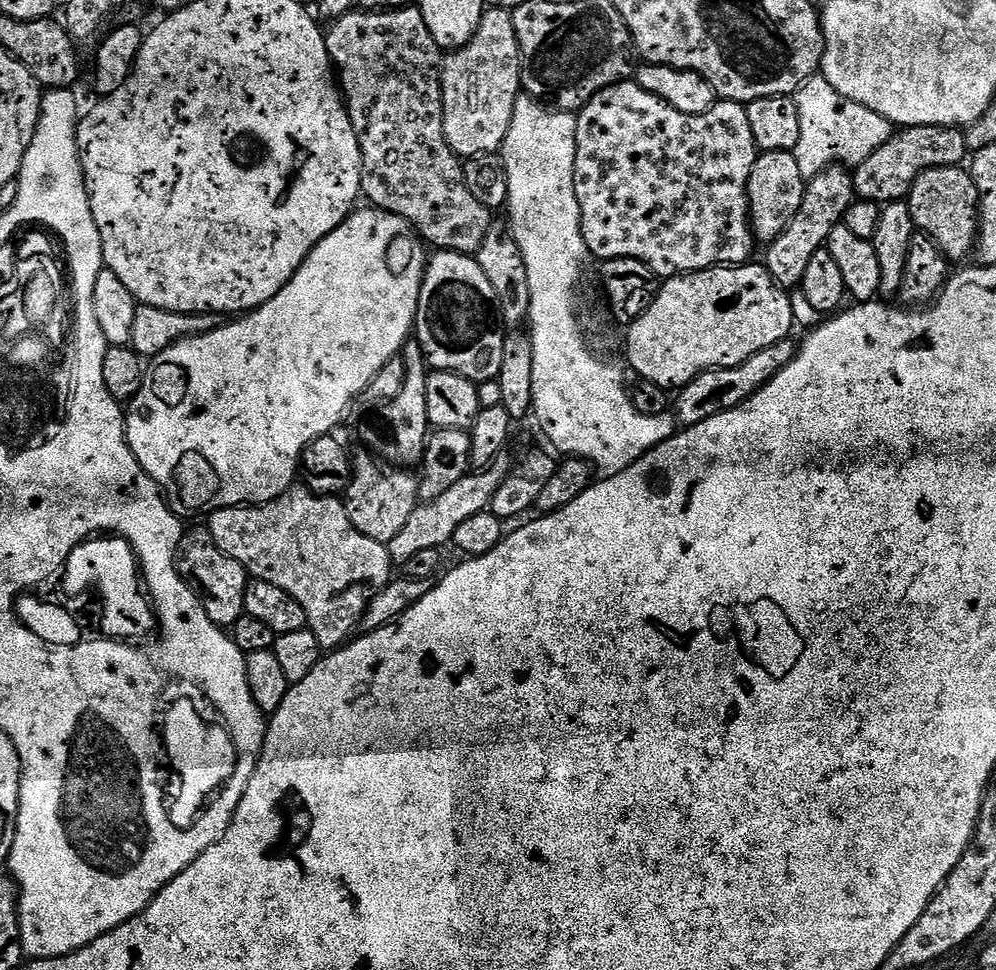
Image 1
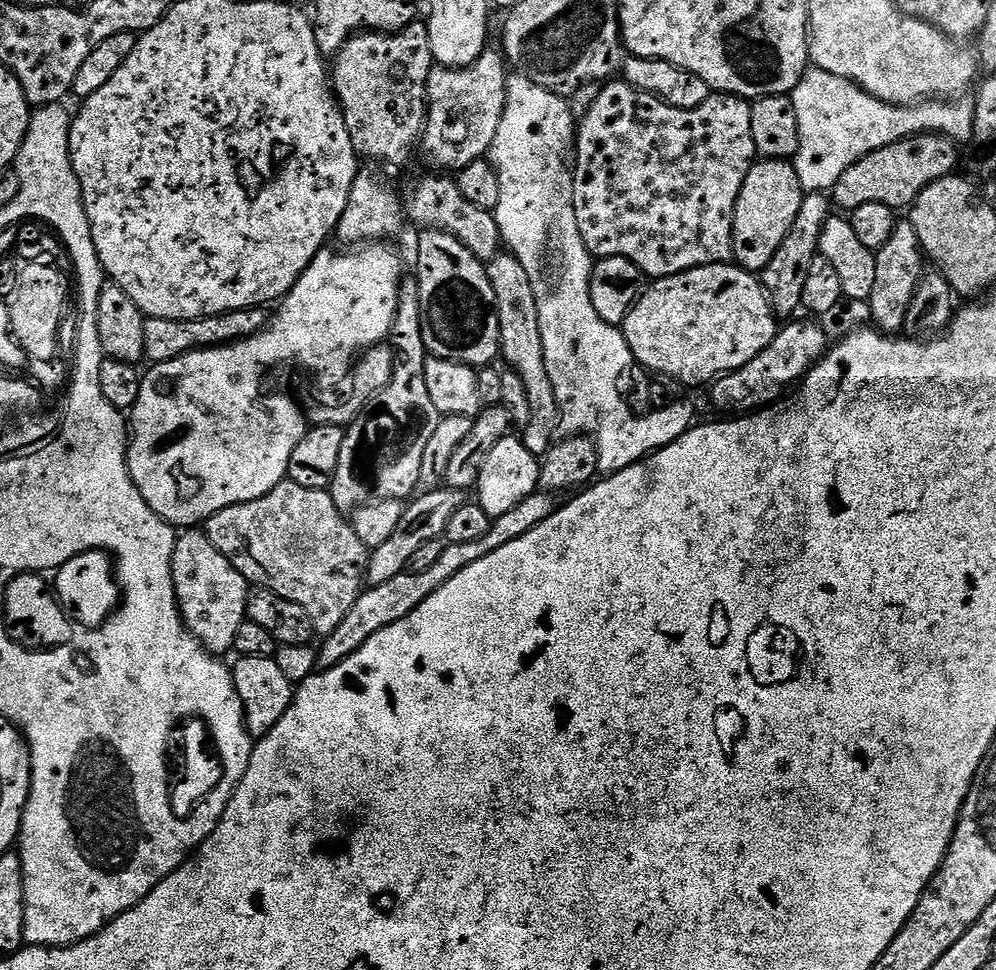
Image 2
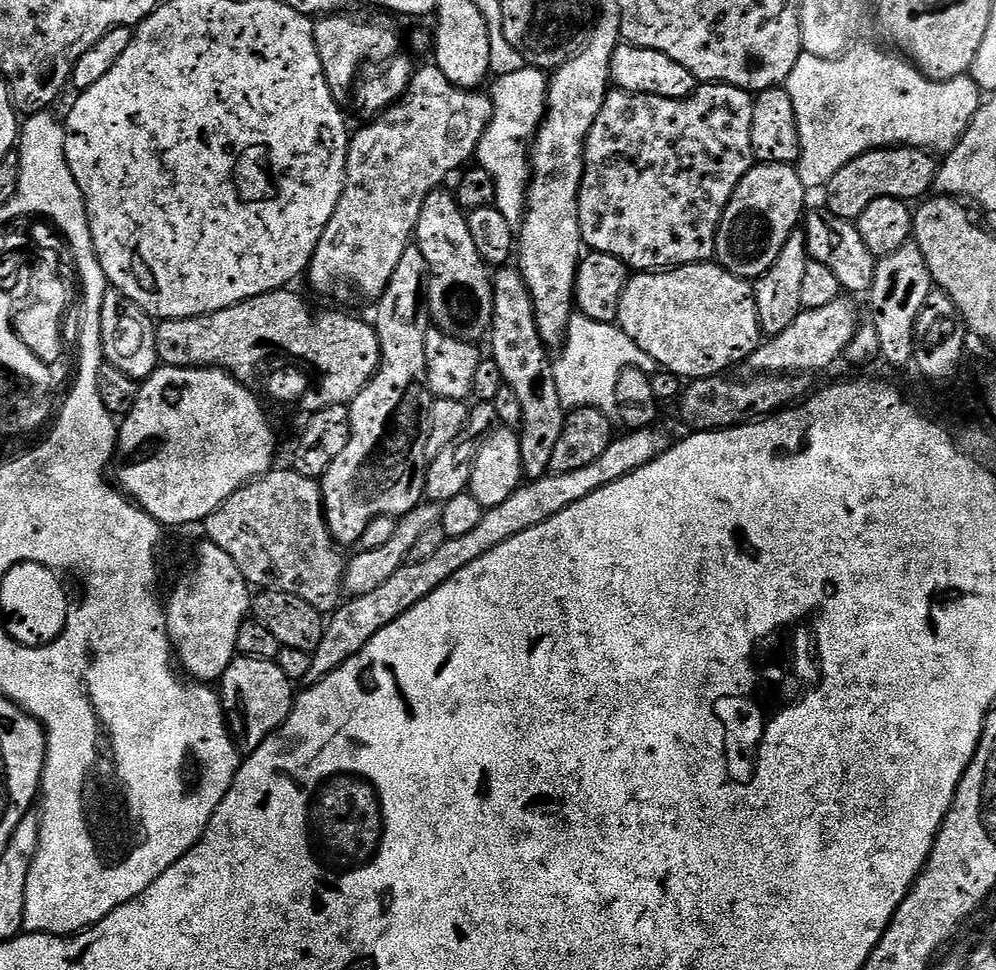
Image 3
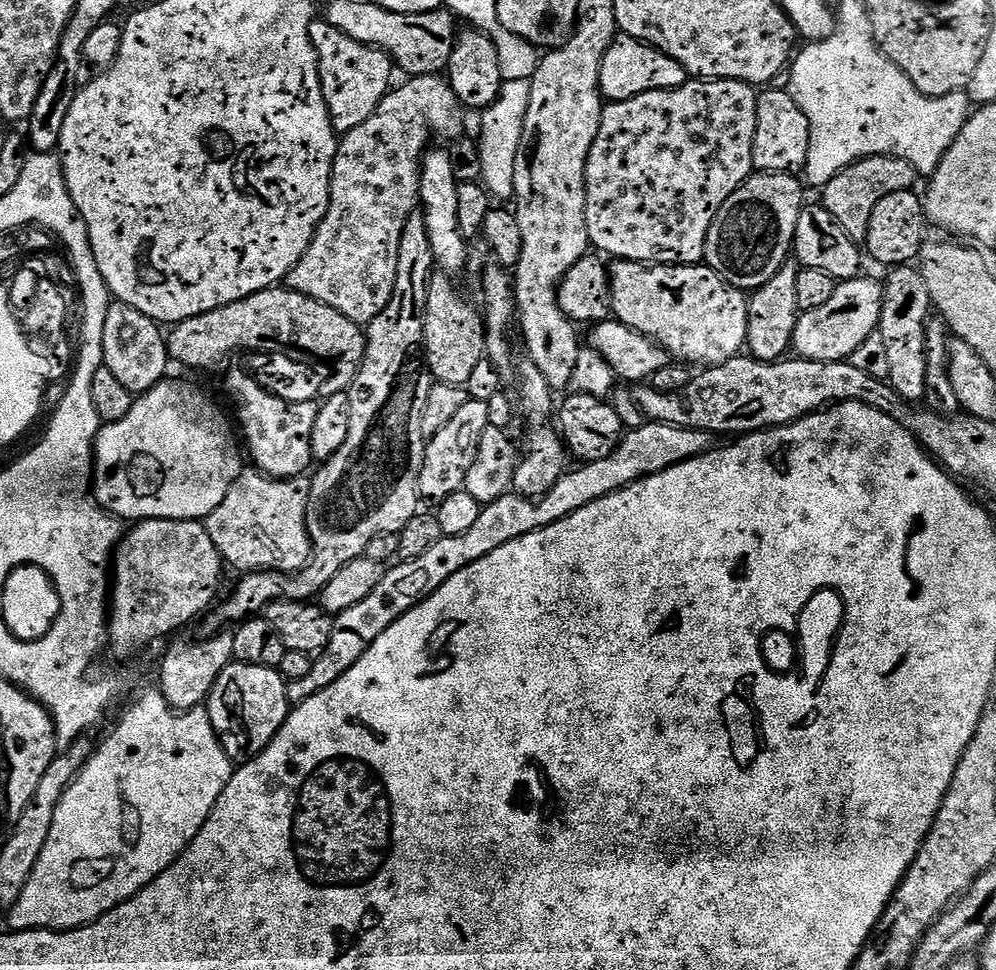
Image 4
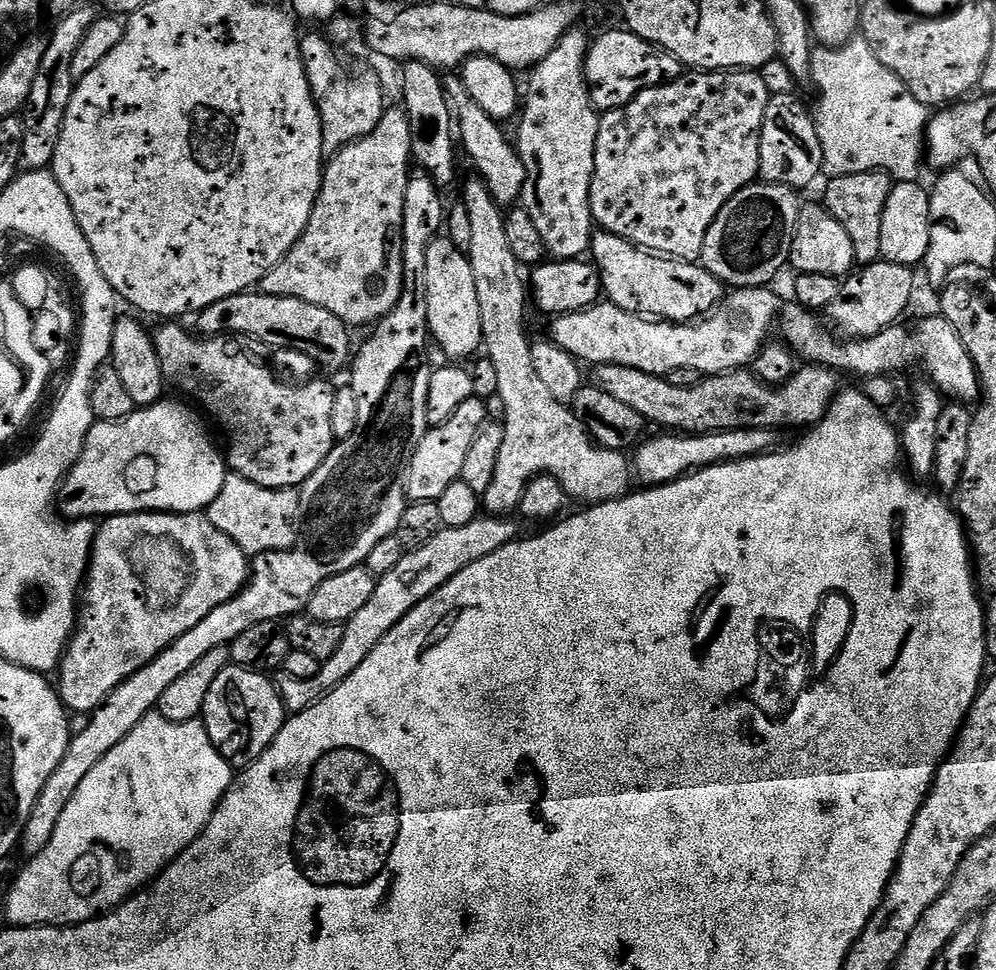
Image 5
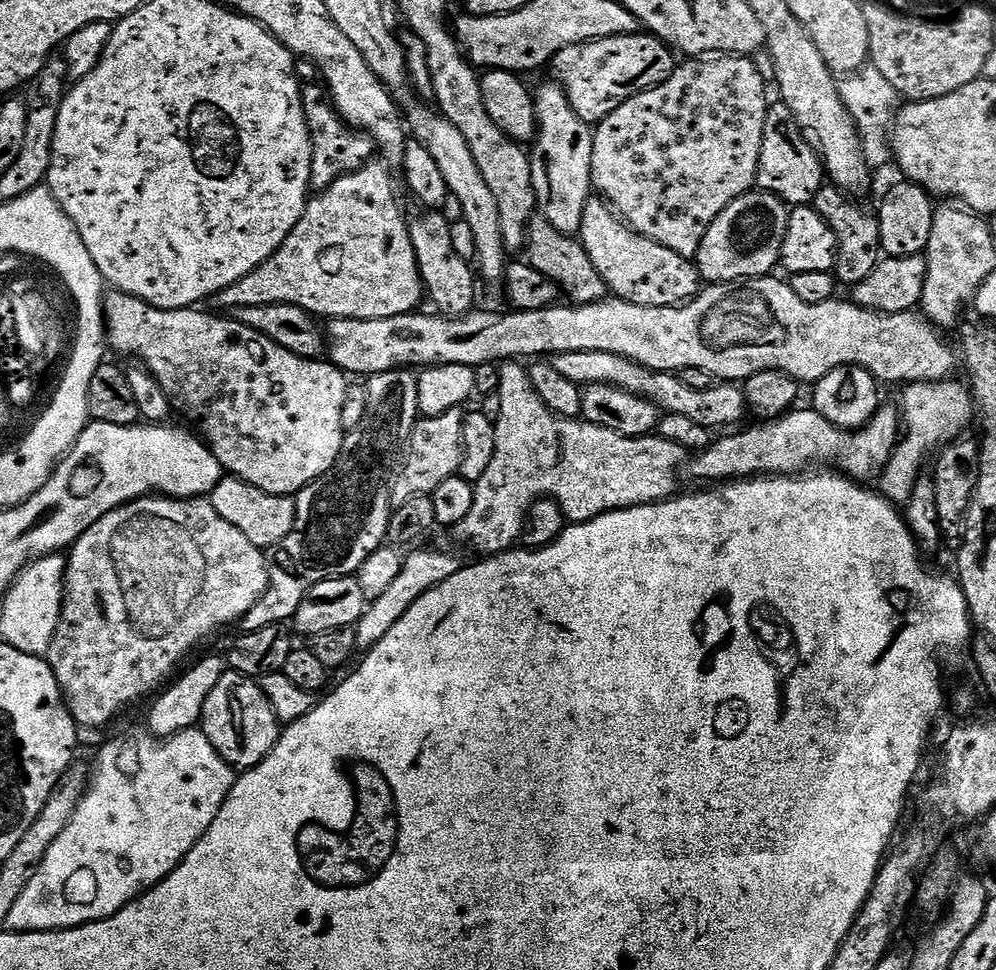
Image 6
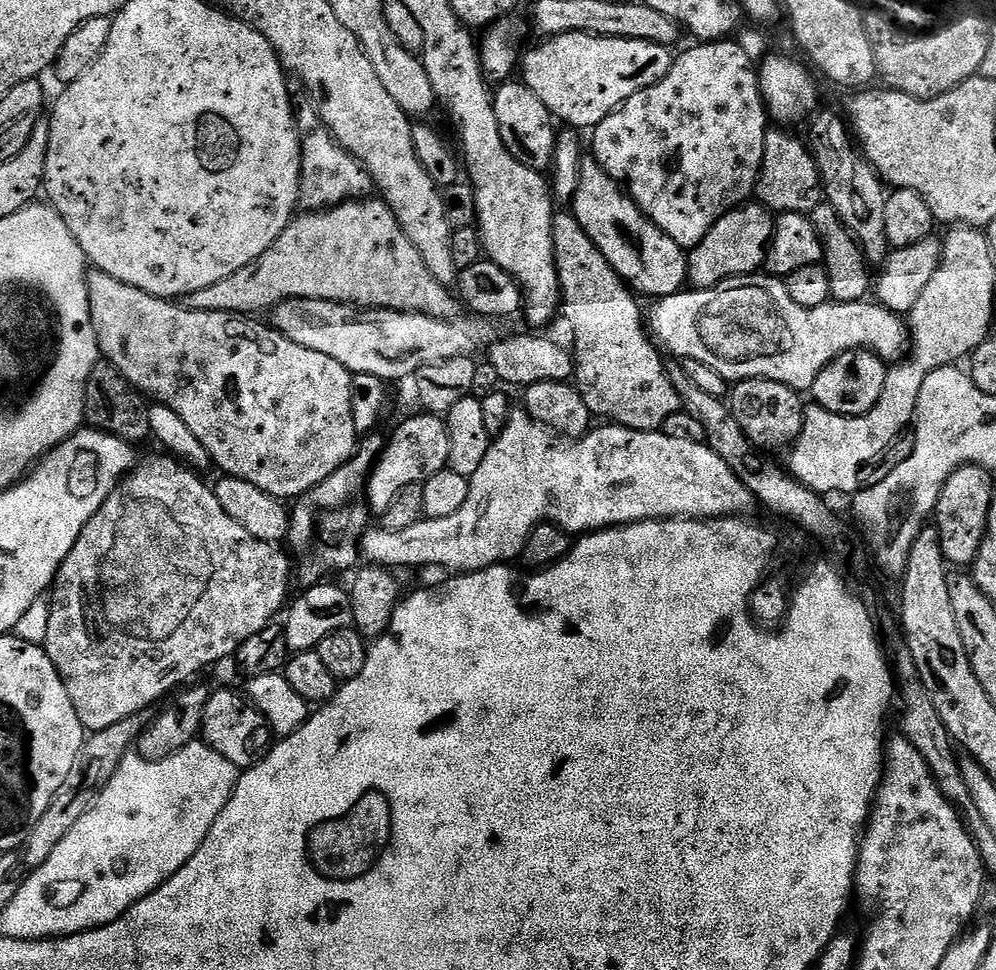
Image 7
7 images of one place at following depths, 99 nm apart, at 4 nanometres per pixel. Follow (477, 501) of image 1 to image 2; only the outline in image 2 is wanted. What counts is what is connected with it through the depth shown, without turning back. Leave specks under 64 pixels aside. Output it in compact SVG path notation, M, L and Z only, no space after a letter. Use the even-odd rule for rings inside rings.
M447 486L421 491L405 507L402 514L402 522L398 522L398 527L395 528L390 542L382 542L382 546L371 549L368 557L367 583L371 586L382 586L382 582L390 582L390 578L398 578L398 574L407 572L411 556L425 542L438 540L443 537L446 530L446 522L450 522L450 517L454 514L454 510L458 510L466 503L465 497L460 496L463 495L459 491Z

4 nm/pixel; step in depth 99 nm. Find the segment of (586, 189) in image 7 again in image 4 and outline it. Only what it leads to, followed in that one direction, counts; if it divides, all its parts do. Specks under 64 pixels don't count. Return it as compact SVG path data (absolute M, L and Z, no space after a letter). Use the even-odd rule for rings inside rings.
M612 260L608 277L612 316L627 328L661 344L669 357L692 366L715 366L733 360L737 354L745 351L748 343L749 297L723 280L714 269L694 264L639 264L633 260Z

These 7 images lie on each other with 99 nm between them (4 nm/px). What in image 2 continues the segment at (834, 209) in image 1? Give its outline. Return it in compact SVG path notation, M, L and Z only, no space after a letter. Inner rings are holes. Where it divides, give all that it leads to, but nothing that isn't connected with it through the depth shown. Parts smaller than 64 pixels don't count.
M809 192L804 197L802 206L798 206L798 218L794 218L794 226L790 226L790 234L782 238L782 246L774 253L774 258L766 262L763 272L758 279L764 285L764 293L772 304L772 311L780 318L792 318L801 311L802 289L810 271L810 262L820 250L820 235L822 226L833 215L834 205L823 192Z

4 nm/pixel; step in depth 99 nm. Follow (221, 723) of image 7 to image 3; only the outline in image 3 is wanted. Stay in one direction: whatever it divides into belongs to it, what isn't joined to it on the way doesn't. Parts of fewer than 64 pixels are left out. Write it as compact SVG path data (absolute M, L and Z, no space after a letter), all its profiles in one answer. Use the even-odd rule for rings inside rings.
M237 655L226 670L224 677L218 681L220 705L224 707L224 719L228 721L228 731L232 733L232 741L236 743L237 752L247 754L258 750L258 746L262 746L262 742L266 742L266 738L271 732L275 732L276 729L283 726L294 703L292 688L294 688L293 681L288 680L286 674L282 674L282 670L274 660L259 660Z

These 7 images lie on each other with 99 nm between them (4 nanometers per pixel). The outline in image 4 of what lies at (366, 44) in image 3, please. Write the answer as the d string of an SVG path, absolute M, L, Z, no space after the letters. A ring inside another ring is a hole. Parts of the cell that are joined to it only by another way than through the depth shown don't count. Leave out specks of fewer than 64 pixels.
M323 18L313 19L308 33L316 51L322 94L326 98L334 130L337 134L343 134L354 130L354 126L362 126L366 118L375 114L382 98L393 87L392 59L380 48L371 48L362 42L354 42L350 34L334 30L334 26L330 26L330 22L326 22Z

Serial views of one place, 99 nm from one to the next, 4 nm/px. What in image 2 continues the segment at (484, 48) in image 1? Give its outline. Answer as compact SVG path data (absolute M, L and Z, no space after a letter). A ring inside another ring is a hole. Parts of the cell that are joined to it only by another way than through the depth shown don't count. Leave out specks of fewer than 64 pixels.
M485 50L473 64L465 68L433 67L428 79L428 122L424 125L422 133L422 152L424 148L429 162L440 167L437 169L459 170L470 162L485 159L494 142L494 134L498 134L498 124L502 122L506 106L509 73L504 72L506 57L503 51L492 51Z

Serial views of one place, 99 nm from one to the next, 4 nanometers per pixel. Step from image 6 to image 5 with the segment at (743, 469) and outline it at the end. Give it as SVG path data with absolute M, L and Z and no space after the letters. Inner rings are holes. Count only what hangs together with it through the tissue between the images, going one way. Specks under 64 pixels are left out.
M739 428L729 432L701 432L699 434L660 434L653 440L645 439L635 449L634 476L641 485L659 488L662 484L675 485L685 479L687 472L715 464L731 464L751 456L765 455L773 447L773 433L766 428Z

